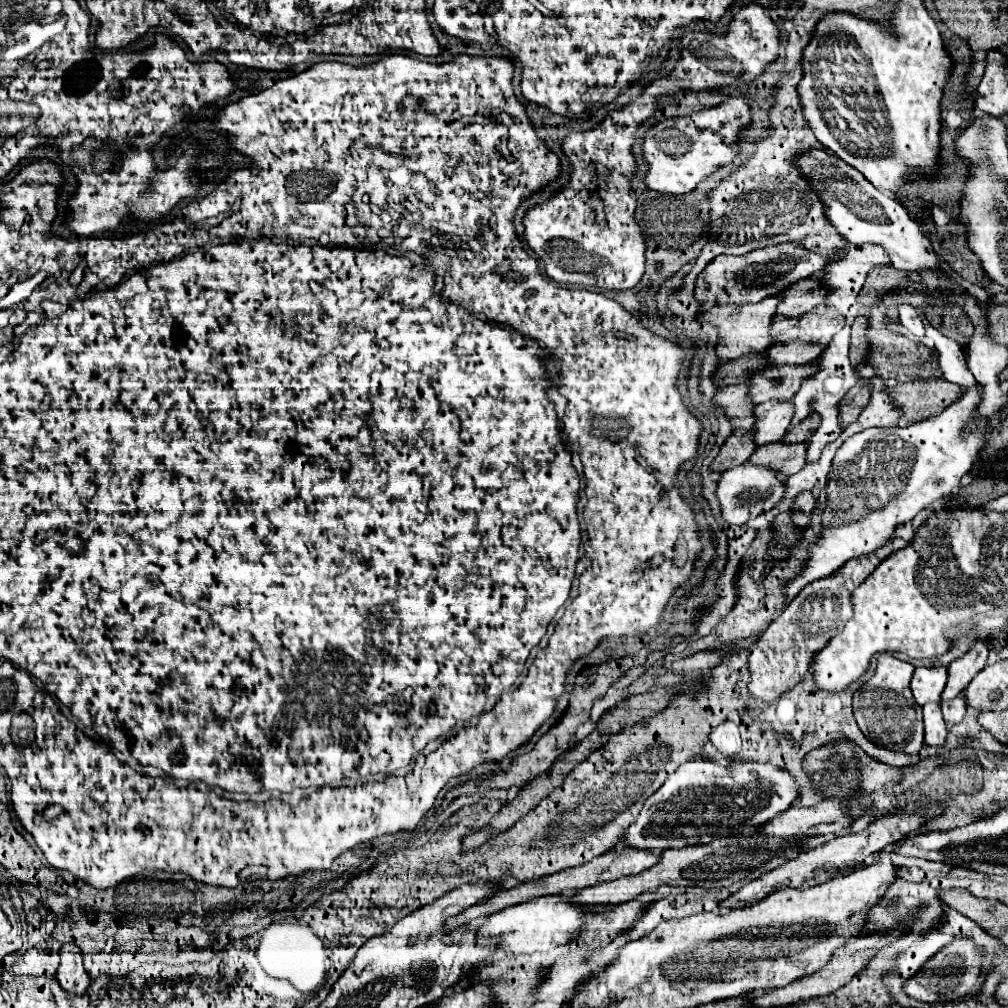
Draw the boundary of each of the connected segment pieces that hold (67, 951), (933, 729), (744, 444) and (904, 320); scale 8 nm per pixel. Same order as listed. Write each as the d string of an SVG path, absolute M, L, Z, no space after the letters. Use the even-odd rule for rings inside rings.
M66 943L60 949L60 967L56 973L56 979L60 983L60 987L68 993L74 995L84 995L86 989L90 987L92 979L88 977L88 973L82 967L82 953L74 943Z
M928 703L924 709L924 743L930 747L940 747L946 741L946 723L942 719L940 703Z
M734 431L730 435L730 439L724 443L724 447L720 449L718 457L714 459L712 463L712 469L722 473L722 471L728 471L736 465L742 465L750 459L750 455L756 451L756 441L754 441L754 431L748 431L748 433L740 433L740 431Z
M900 305L900 323L914 335L918 337L924 337L924 325L922 325L922 319L916 315L916 309L910 307L910 305Z

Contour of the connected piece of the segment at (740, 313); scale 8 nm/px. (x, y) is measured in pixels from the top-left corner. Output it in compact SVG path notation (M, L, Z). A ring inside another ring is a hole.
M768 297L760 303L744 303L744 305L728 303L728 305L714 305L706 309L700 315L700 321L714 323L722 333L722 341L716 345L716 355L722 361L732 361L748 353L764 353L768 347L772 347L774 337L770 333L770 325L772 325L772 319L778 315L776 313L778 303L780 303L778 297Z

